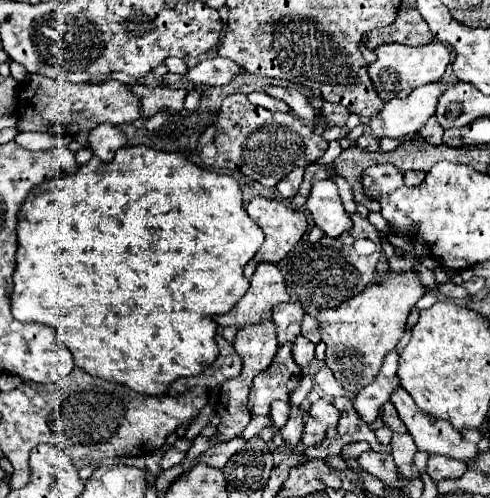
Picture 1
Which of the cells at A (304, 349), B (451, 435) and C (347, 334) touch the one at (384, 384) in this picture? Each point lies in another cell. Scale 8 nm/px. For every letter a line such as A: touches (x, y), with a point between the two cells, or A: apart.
A: apart
B: touches (392, 391)
C: touches (376, 375)

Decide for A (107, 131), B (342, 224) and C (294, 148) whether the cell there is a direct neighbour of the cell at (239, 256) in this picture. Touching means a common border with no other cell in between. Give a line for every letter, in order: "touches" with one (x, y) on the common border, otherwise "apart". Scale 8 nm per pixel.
A: touches (113, 156)
B: apart
C: touches (218, 170)

